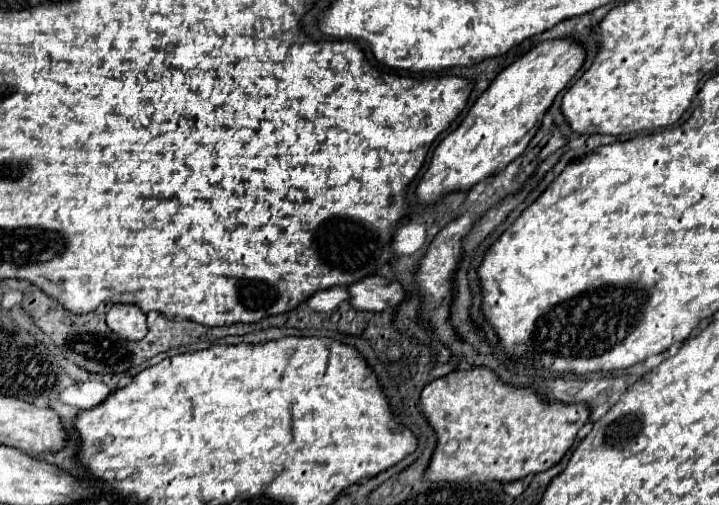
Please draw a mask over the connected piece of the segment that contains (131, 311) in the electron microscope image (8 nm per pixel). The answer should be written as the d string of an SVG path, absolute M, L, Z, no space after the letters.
M113 304L107 312L107 326L127 340L141 340L147 334L147 314L135 304Z

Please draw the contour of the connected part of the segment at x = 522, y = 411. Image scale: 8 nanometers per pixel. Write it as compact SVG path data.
M485 366L455 370L443 378L433 380L421 392L421 408L439 438L437 450L425 472L425 478L435 482L513 482L529 474L545 472L561 462L565 452L573 446L577 432L591 416L587 404L547 402L541 398L537 388L515 388Z

